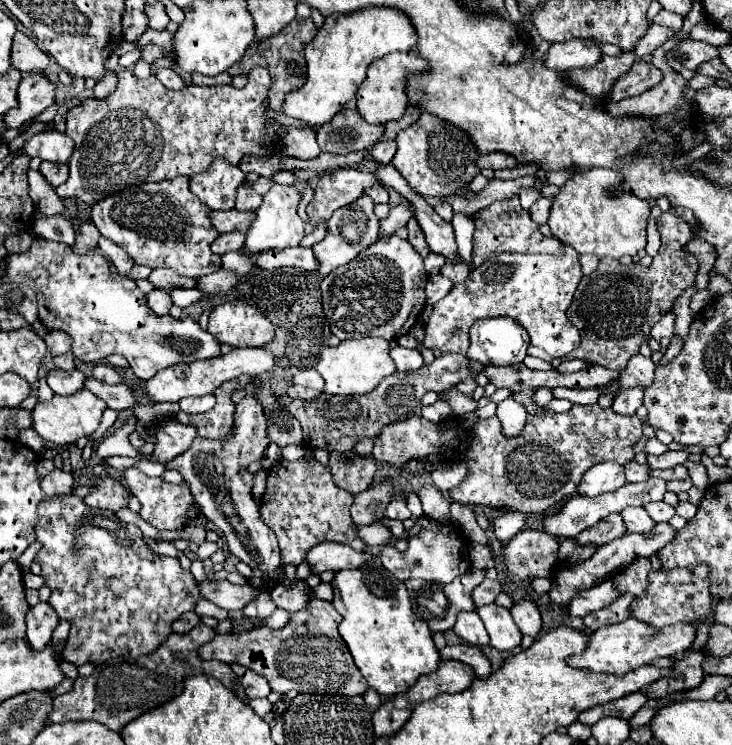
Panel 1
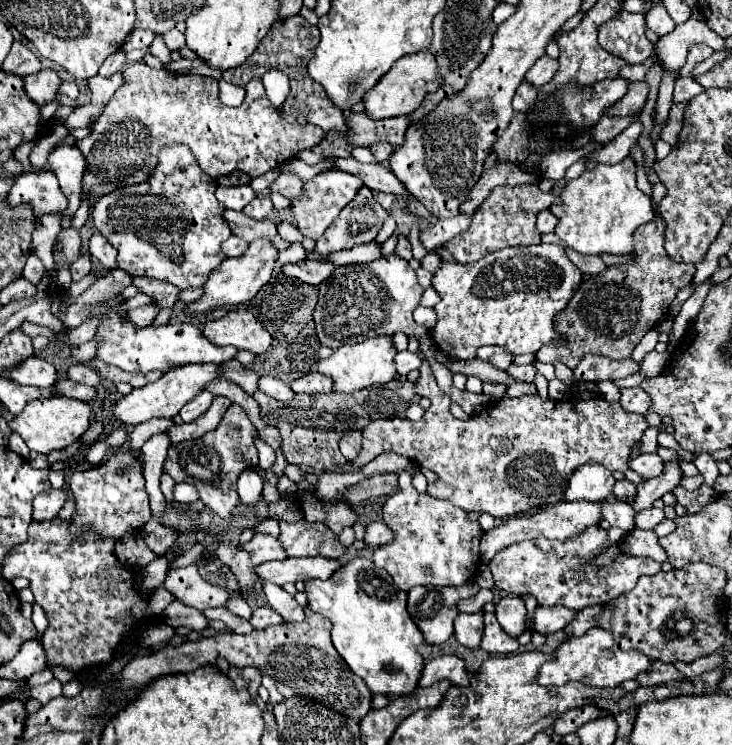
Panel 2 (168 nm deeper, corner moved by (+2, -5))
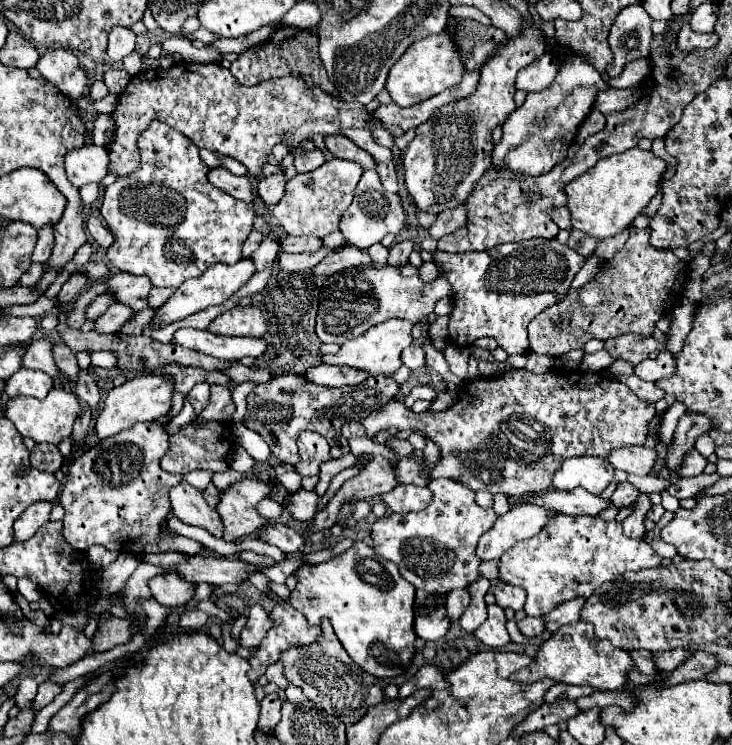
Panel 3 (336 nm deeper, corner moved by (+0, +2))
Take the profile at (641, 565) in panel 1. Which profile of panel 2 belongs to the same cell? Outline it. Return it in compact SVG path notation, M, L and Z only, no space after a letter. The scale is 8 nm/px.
M600 526L586 528L566 542L534 538L516 542L500 550L490 562L494 584L506 594L534 596L538 606L566 606L580 610L592 604L606 604L608 600L634 588L640 576L658 574L662 564L642 556L626 556L618 542L608 540L608 532Z

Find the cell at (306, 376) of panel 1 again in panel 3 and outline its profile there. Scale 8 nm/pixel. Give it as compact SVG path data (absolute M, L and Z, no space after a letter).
M318 365L310 367L302 373L306 381L324 385L324 387L346 387L346 385L358 385L368 377L368 373L358 373L358 369L344 367L330 367L330 365Z

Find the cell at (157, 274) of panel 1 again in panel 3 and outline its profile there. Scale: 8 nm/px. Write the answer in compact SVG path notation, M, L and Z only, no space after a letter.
M120 271L112 277L108 277L106 283L108 283L108 289L116 295L116 301L126 303L136 311L148 307L148 293L154 287L148 281L148 277L138 277L138 275Z

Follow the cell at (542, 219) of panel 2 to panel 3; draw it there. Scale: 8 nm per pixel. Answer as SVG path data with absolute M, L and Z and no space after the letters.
M556 207L552 211L552 221L560 227L560 229L570 229L570 213L566 207Z

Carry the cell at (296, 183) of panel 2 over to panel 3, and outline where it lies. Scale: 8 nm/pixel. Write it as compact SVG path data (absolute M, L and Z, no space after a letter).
M314 149L314 151L310 151L308 155L298 157L298 159L294 161L294 167L296 167L298 173L306 173L306 171L314 171L314 169L320 167L322 163L324 163L324 155L322 155L318 149Z

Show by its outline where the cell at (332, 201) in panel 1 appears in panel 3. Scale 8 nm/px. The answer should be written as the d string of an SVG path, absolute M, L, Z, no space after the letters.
M330 159L310 173L300 173L286 183L286 193L282 201L274 205L272 215L288 235L324 237L332 231L338 231L338 219L350 205L362 171L364 169L354 161Z

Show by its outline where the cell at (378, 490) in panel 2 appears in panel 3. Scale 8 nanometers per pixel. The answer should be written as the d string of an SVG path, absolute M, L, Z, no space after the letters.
M404 457L396 467L396 479L398 479L398 483L412 483L418 487L426 487L428 479L420 477L422 469L424 469L424 465L418 465L410 457Z

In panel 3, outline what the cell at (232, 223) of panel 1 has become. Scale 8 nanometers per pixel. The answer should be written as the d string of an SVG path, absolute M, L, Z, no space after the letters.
M280 173L280 175L272 175L272 177L262 177L260 181L258 181L258 187L256 187L256 191L258 191L258 197L262 199L262 203L264 205L276 205L280 199L282 199L282 195L284 195L284 185L286 185L286 177L284 177L284 173Z

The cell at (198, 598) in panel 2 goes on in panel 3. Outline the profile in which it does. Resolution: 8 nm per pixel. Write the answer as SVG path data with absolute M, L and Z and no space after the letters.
M168 573L154 577L150 591L160 605L186 605L196 595L196 583L186 581L182 575Z

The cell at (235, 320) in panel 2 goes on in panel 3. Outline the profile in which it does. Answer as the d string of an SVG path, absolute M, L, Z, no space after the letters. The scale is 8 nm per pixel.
M234 307L222 315L218 315L210 325L208 331L216 335L236 335L236 337L258 337L262 339L268 331L266 321L258 307Z

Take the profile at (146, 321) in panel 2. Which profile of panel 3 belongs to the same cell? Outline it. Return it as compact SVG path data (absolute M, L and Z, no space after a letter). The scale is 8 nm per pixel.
M112 303L108 311L96 319L96 331L100 333L118 333L132 317L136 315L134 309L130 309L124 303Z

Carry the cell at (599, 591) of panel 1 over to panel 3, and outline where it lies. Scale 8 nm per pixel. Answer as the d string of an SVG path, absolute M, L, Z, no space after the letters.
M524 617L520 623L518 623L520 631L528 637L532 635L542 635L546 631L546 621L542 617Z

